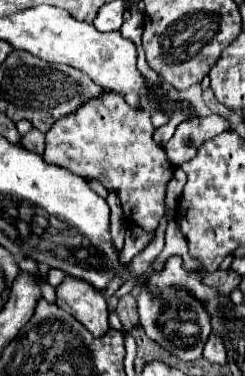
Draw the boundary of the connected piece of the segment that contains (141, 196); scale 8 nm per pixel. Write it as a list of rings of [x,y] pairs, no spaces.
[[[104,90],[100,98],[88,100],[80,110],[52,124],[46,132],[46,152],[42,156],[48,164],[62,166],[84,180],[102,182],[106,190],[118,196],[126,224],[146,222],[146,232],[154,232],[164,216],[166,186],[176,170],[164,148],[152,138],[154,126],[150,114],[148,102],[132,108],[124,100],[124,94]]]

